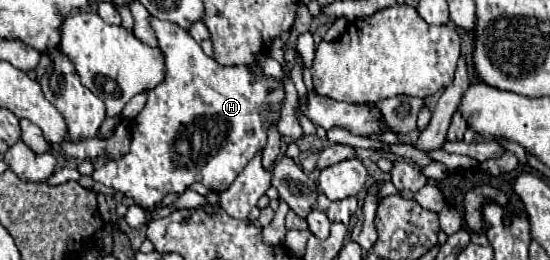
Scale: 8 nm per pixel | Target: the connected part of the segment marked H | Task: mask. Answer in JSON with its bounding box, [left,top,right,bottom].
[92,17,284,209]

